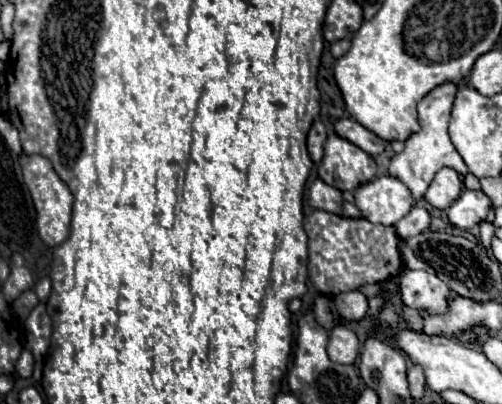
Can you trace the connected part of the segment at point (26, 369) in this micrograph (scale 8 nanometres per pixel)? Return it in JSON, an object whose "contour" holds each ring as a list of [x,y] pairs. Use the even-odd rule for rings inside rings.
{"contour":[[[24,349],[22,351],[22,355],[20,355],[20,359],[18,359],[18,363],[16,363],[16,373],[20,375],[20,377],[30,377],[32,375],[32,367],[34,367],[34,359],[32,359],[32,353],[28,351],[28,349]]]}

